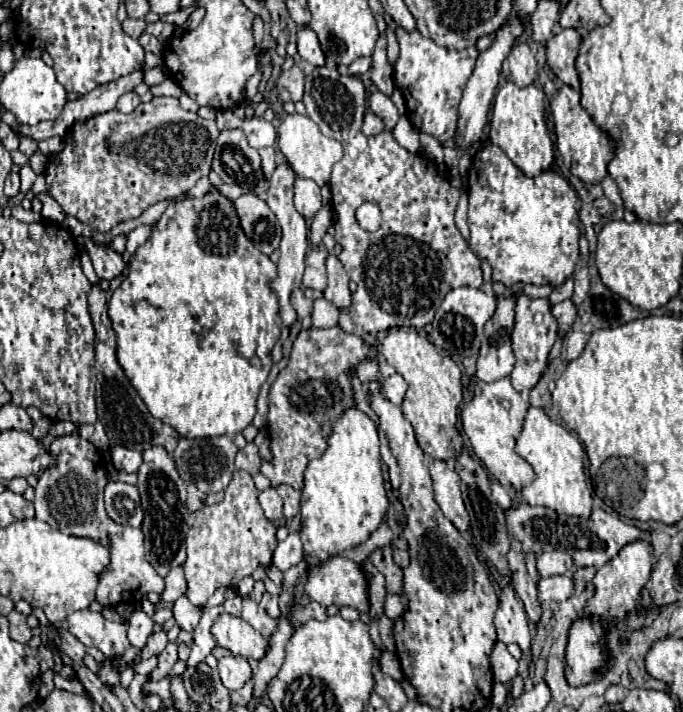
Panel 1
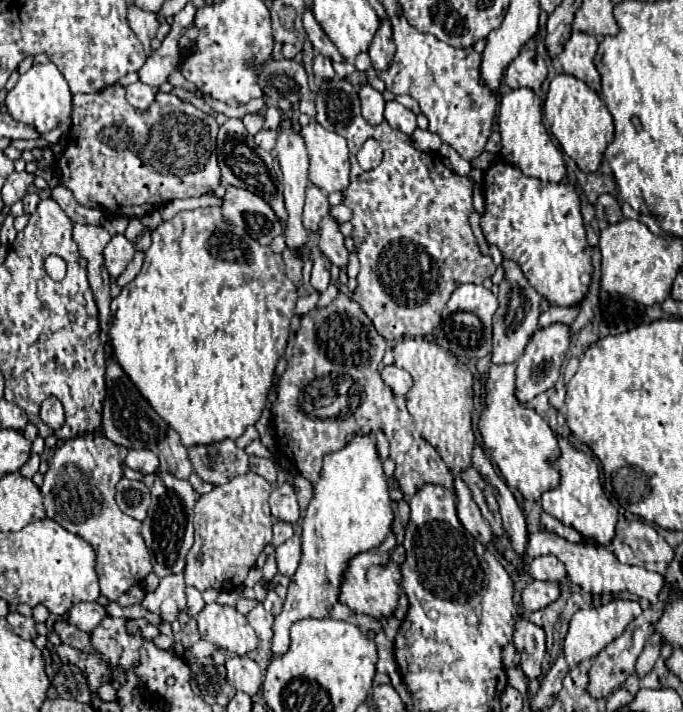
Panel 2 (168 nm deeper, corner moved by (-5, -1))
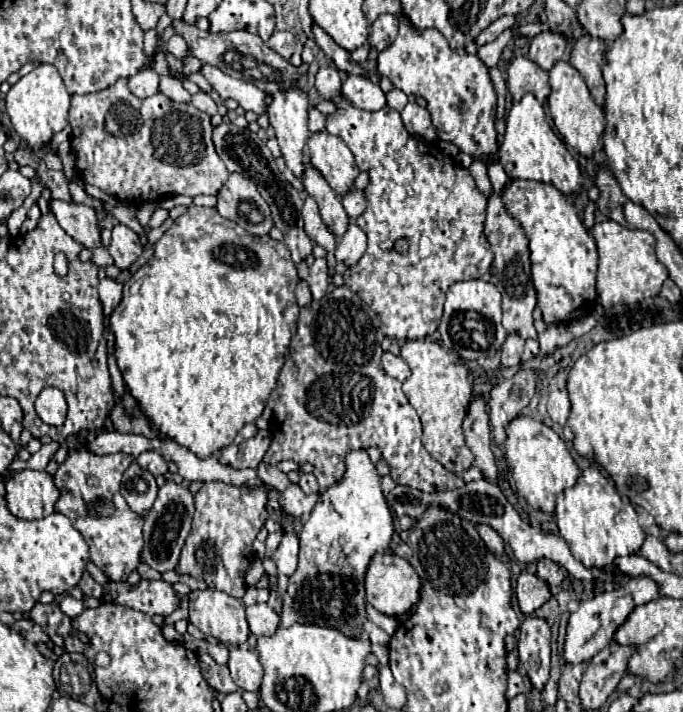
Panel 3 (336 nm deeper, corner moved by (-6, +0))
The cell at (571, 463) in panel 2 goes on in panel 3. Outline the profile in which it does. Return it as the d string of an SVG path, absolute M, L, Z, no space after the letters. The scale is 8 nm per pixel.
M596 467L582 469L576 485L558 495L556 523L572 555L586 567L608 569L614 557L632 555L644 543L644 531L638 525L634 507L620 501L614 485Z

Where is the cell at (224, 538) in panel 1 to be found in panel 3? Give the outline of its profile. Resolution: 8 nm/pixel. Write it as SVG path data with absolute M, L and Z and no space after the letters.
M204 483L196 493L196 513L192 533L182 547L178 571L196 579L204 579L210 589L242 597L246 591L244 575L252 555L252 543L268 519L268 487L230 487L230 483Z

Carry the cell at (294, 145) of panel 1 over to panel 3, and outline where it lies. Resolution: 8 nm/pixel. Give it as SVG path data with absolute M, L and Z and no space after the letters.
M328 131L312 133L306 153L310 157L310 165L320 171L334 193L346 195L352 189L360 171L354 163L352 151L342 139L330 135Z

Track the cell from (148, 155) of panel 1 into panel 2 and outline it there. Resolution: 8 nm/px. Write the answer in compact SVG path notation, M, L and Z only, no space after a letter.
M115 82L95 94L75 94L72 104L71 134L55 166L61 174L63 186L67 186L75 194L79 204L103 208L111 216L121 214L133 218L145 216L175 198L213 194L221 184L221 172L215 152L215 136L219 126L215 118L201 112L189 102L185 102L183 106L183 100L179 100L175 94L159 92L149 110L141 112L127 102L125 86Z

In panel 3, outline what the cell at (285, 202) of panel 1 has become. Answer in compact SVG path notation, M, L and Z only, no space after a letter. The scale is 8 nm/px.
M298 87L284 93L274 93L274 101L268 107L268 117L276 131L288 169L296 179L302 179L306 171L306 141L310 137L306 93Z

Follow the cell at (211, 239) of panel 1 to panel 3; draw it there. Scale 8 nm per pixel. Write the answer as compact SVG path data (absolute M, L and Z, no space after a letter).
M190 205L184 215L180 215L172 227L162 235L162 239L154 245L154 255L152 259L142 265L131 279L124 284L122 299L118 307L110 315L110 327L116 335L116 361L122 371L122 377L130 389L130 393L138 399L142 405L144 413L150 417L152 425L162 431L166 437L174 439L178 445L190 449L198 457L206 459L212 453L220 451L222 447L230 445L236 437L236 433L242 429L246 423L254 423L262 411L264 405L276 385L278 371L284 363L284 355L288 353L292 333L296 331L296 319L298 319L298 305L294 297L294 289L298 285L298 275L296 275L296 265L290 259L290 251L284 243L266 237L248 237L246 231L238 229L234 223L226 223L216 209L208 207L196 207Z

